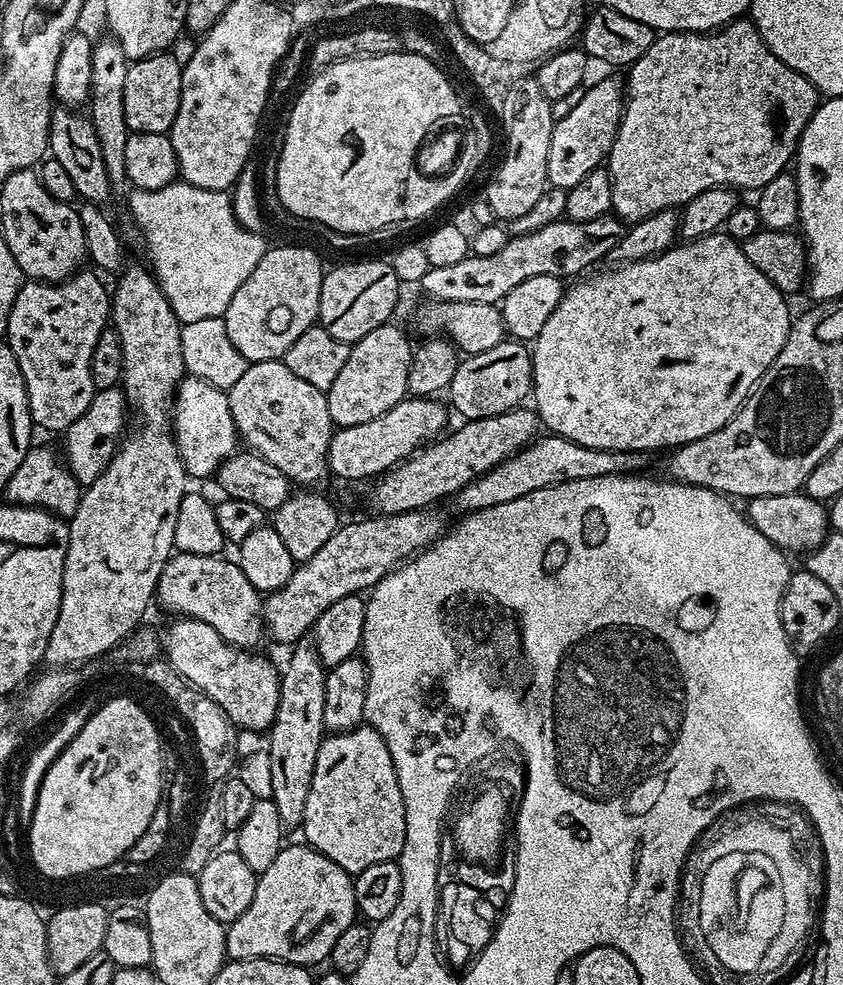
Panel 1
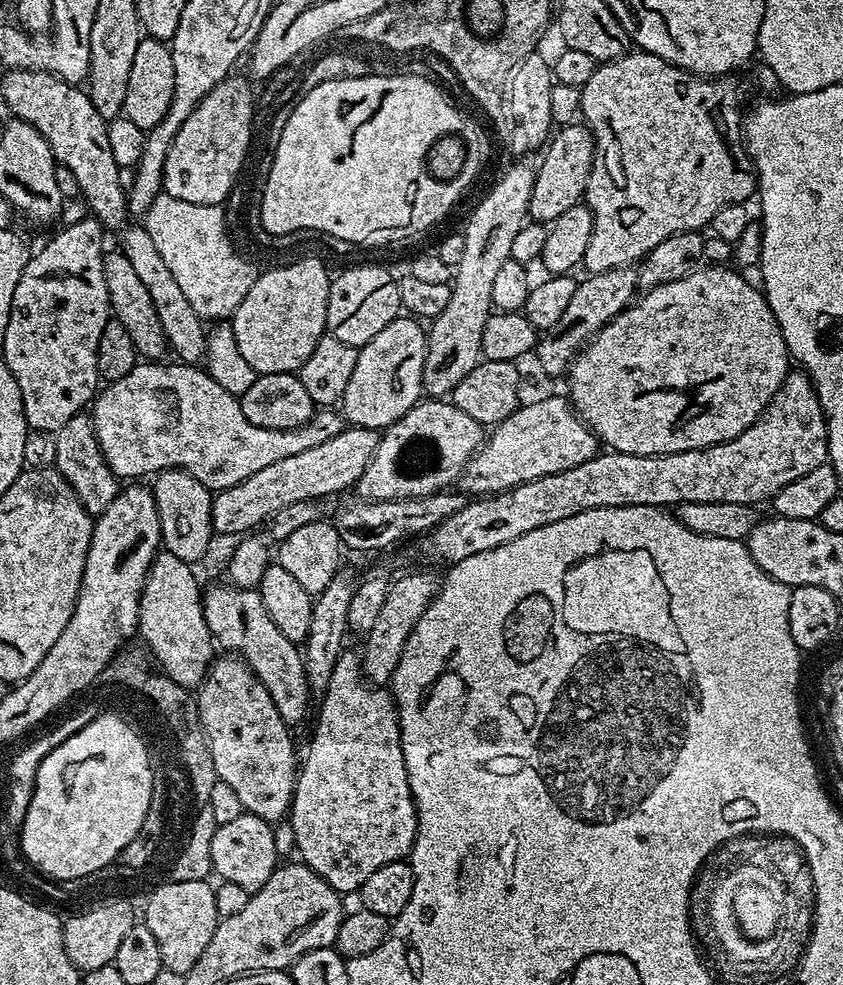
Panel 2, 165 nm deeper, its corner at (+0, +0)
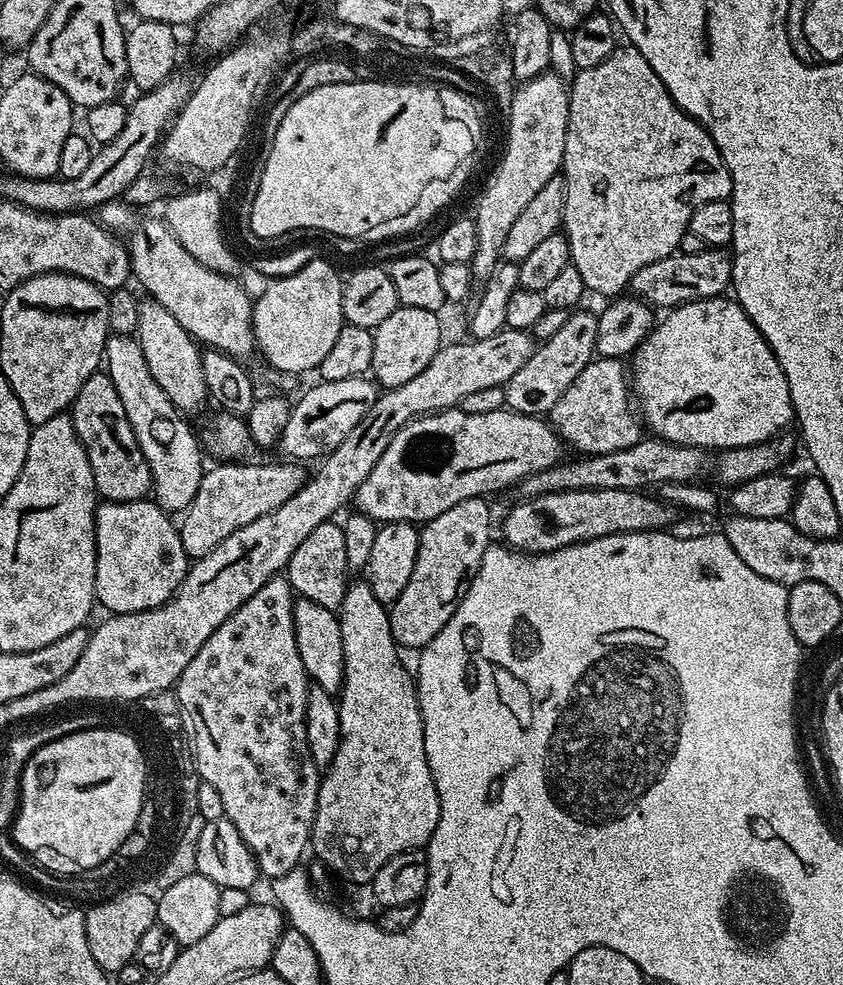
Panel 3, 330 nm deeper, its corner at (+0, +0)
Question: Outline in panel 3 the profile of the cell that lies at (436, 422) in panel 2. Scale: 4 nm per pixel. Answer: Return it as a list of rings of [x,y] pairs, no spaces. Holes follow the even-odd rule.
[[[457,406],[417,416],[388,439],[388,445],[374,462],[374,468],[356,487],[355,507],[377,522],[407,522],[420,526],[438,518],[438,514],[450,510],[450,506],[458,506],[458,502],[466,502],[475,496],[483,497],[488,494],[484,492],[496,492],[510,484],[519,485],[531,472],[559,464],[562,459],[560,448],[560,438],[543,419],[524,416],[521,412],[501,410],[490,414],[470,414]]]

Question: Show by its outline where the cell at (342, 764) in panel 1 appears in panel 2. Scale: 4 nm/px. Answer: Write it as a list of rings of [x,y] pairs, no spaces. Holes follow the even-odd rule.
[[[341,651],[334,670],[330,674],[330,682],[322,694],[324,700],[320,704],[320,717],[316,720],[316,729],[312,732],[312,741],[308,744],[308,753],[298,768],[296,777],[296,790],[292,794],[292,806],[290,809],[290,823],[296,835],[295,851],[300,852],[299,859],[308,867],[315,870],[323,880],[336,892],[347,894],[355,893],[382,866],[386,866],[395,860],[404,860],[411,853],[412,843],[416,837],[416,804],[412,800],[412,791],[406,774],[406,764],[402,758],[400,746],[400,723],[396,717],[396,702],[392,698],[391,691],[387,687],[377,686],[365,679],[364,671],[360,669],[360,657],[355,651]]]

